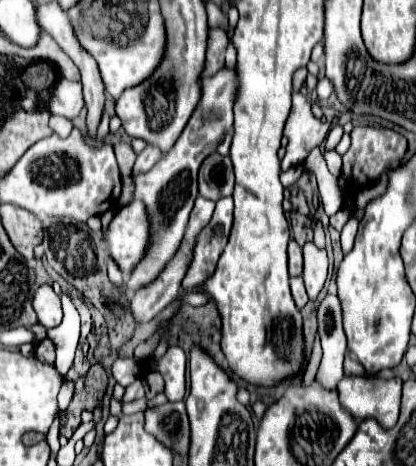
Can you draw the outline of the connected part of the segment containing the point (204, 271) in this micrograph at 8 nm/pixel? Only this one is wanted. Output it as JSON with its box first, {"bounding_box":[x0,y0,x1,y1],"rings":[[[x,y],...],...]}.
{"bounding_box":[182,198,232,288],"rings":[[[220,198],[216,202],[216,210],[208,226],[204,226],[202,234],[196,238],[192,262],[186,270],[186,278],[182,280],[182,288],[198,286],[214,272],[214,266],[228,242],[230,226],[232,226],[232,198]]]}

